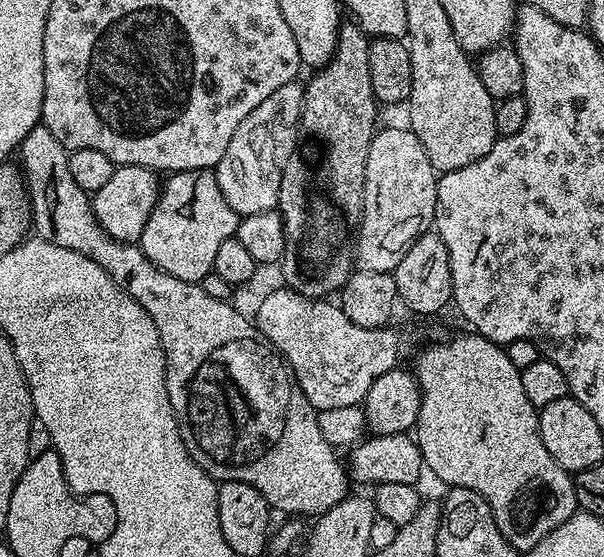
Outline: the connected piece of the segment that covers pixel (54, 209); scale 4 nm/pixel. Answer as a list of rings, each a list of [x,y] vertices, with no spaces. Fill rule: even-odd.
[[[40,126],[33,129],[23,139],[22,144],[19,145],[17,149],[18,156],[20,160],[18,160],[18,163],[21,165],[21,171],[27,185],[27,194],[31,197],[31,223],[34,235],[40,240],[47,240],[50,244],[80,252],[88,260],[97,262],[97,266],[101,266],[101,270],[105,270],[105,274],[109,274],[109,278],[113,278],[113,282],[117,282],[119,288],[126,288],[127,293],[143,307],[145,314],[149,314],[149,318],[153,318],[153,326],[157,326],[157,334],[161,338],[161,346],[167,359],[169,402],[173,406],[175,417],[179,423],[179,433],[193,458],[193,462],[197,462],[197,466],[201,466],[201,470],[205,470],[205,474],[212,476],[216,482],[232,480],[233,482],[249,482],[249,486],[257,486],[257,490],[261,490],[261,494],[276,513],[287,512],[283,514],[290,514],[295,518],[304,518],[303,516],[318,518],[333,506],[337,506],[337,502],[344,500],[349,494],[349,488],[347,488],[347,484],[349,485],[348,473],[345,471],[344,465],[342,468],[339,465],[338,458],[335,457],[338,456],[336,448],[329,446],[329,442],[325,442],[325,437],[321,435],[317,409],[311,405],[309,398],[305,398],[305,394],[295,383],[295,377],[292,376],[290,368],[287,367],[286,360],[275,351],[275,347],[269,342],[269,338],[265,338],[265,334],[261,334],[252,321],[250,324],[234,308],[234,303],[218,300],[217,298],[209,298],[209,294],[205,294],[202,283],[190,284],[189,282],[181,282],[181,278],[173,278],[173,274],[165,274],[165,270],[161,270],[156,264],[149,262],[149,258],[143,253],[138,243],[113,239],[100,226],[98,218],[95,217],[95,212],[91,209],[92,197],[85,190],[81,190],[81,186],[77,186],[77,182],[73,182],[73,174],[69,174],[68,149],[63,148],[61,142],[57,142],[57,138],[53,138],[53,134],[47,128]]]

